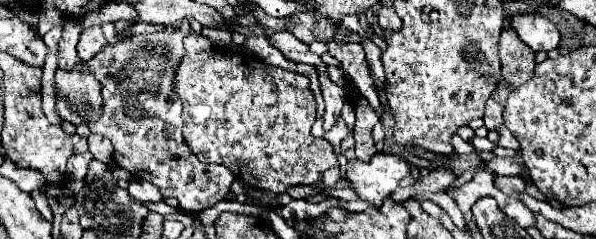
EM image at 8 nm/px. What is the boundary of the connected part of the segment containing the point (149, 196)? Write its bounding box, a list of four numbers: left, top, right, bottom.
[128,178,162,202]

